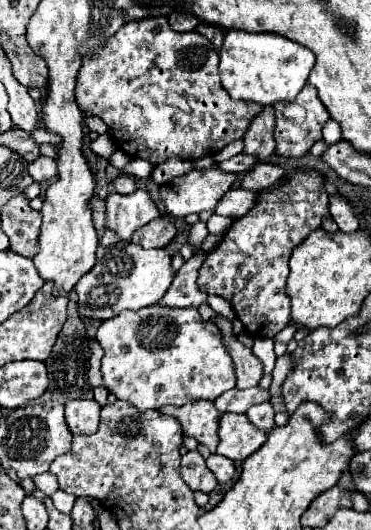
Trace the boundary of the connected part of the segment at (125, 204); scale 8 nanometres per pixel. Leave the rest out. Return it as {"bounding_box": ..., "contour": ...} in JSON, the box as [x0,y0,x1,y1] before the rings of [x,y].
{"bounding_box":[107,189,159,241],"contour":[[[137,189],[131,195],[111,193],[107,197],[107,227],[113,229],[121,241],[129,241],[133,231],[159,217],[159,209],[147,189]]]}

